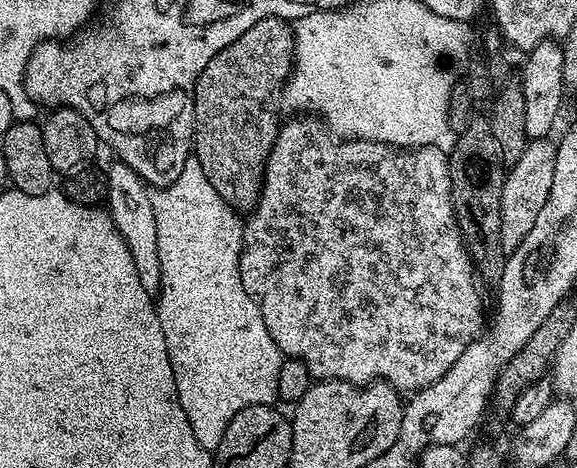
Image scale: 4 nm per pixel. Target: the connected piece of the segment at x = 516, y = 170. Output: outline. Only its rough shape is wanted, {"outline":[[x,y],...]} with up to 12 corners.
{"outline":[[531,139],[506,168],[500,243],[533,229],[557,165],[556,144]]}

